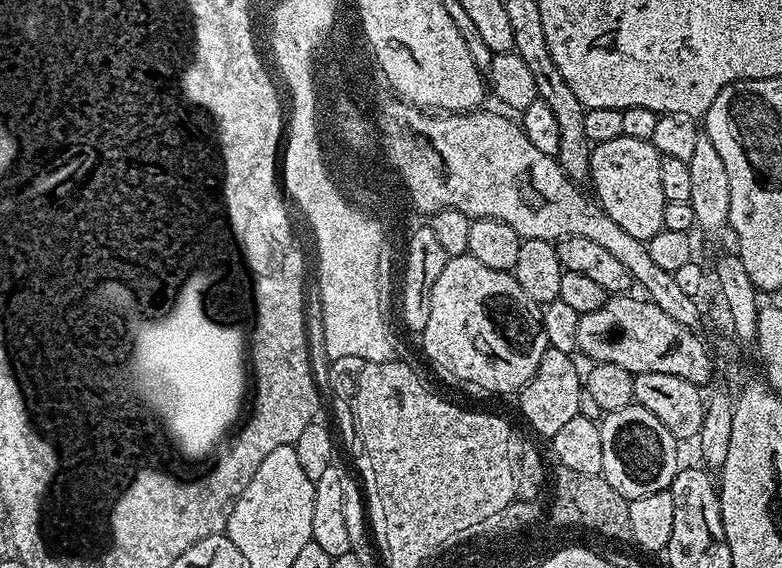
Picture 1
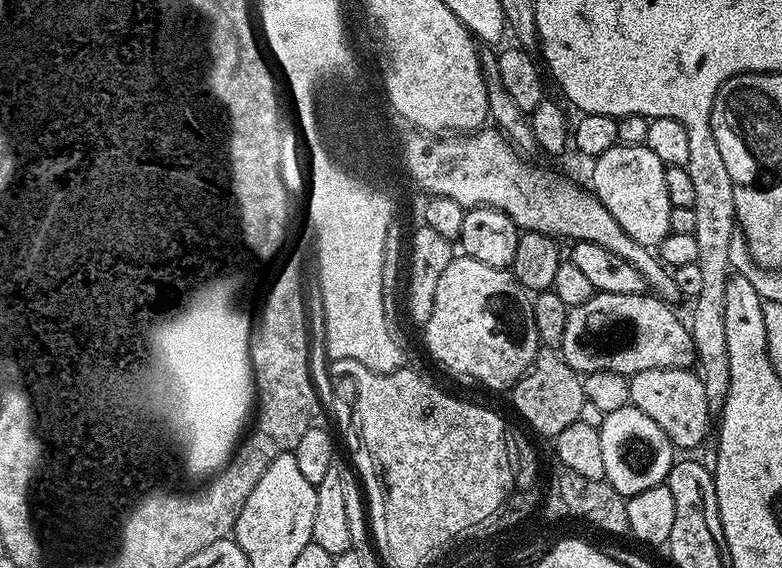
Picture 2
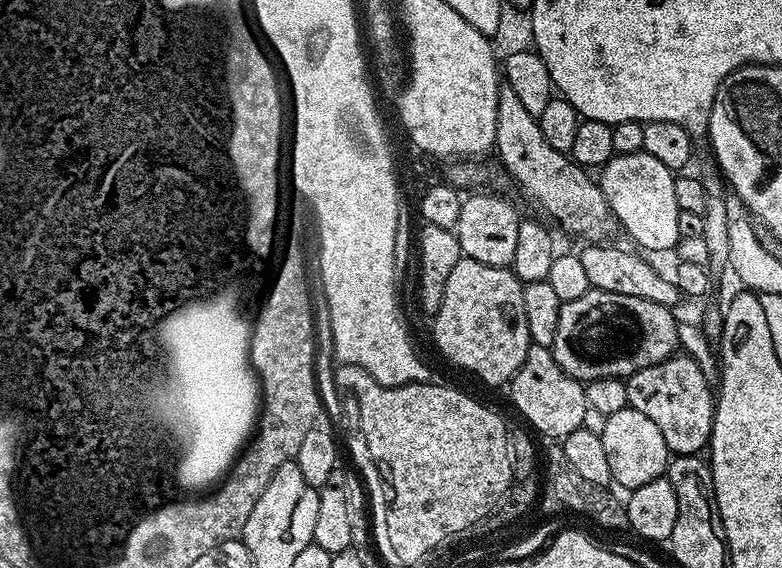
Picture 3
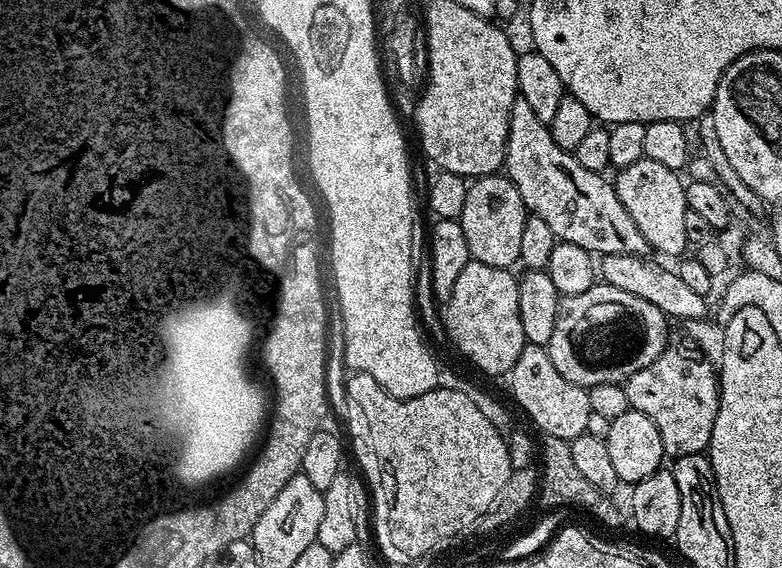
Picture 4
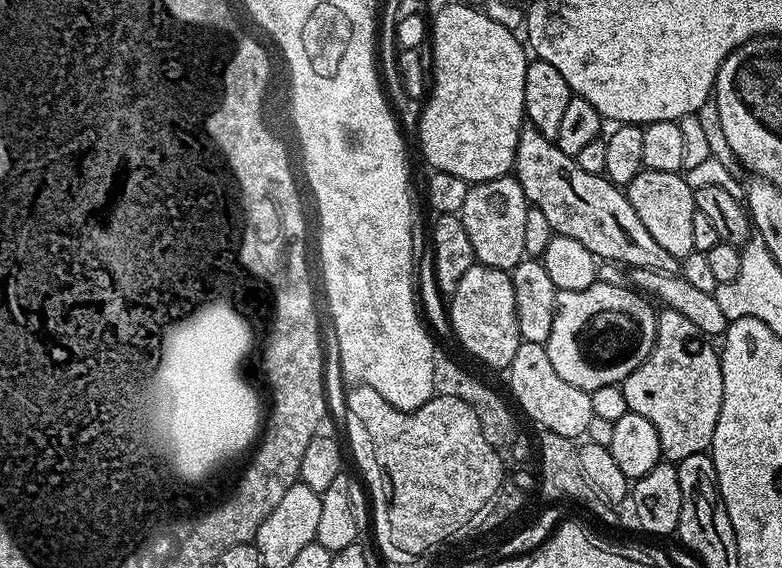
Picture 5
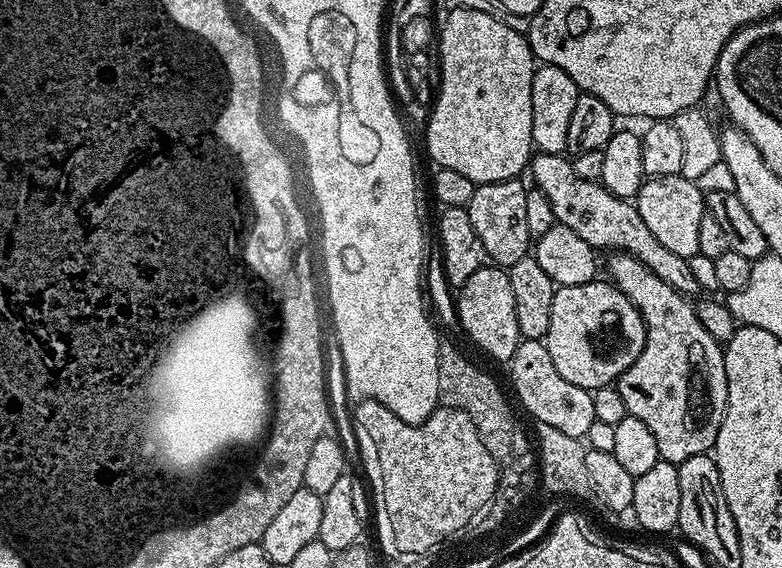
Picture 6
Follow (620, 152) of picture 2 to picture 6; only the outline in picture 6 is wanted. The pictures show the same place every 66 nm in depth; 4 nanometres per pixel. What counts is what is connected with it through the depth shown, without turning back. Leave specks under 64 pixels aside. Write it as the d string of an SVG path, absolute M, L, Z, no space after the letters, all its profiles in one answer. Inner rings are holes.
M681 175L654 176L645 179L634 201L638 214L642 214L642 222L646 222L646 226L654 233L654 238L687 260L700 252L698 226L706 215L706 196L700 190L702 188L697 181L687 180Z

